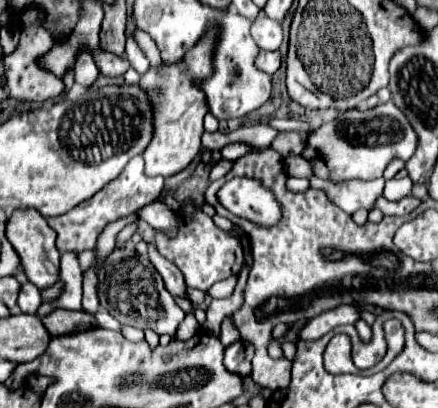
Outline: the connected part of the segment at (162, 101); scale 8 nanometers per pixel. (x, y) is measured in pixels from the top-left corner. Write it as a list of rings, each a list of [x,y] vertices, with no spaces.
[[[208,30],[204,38],[186,54],[184,64],[178,66],[162,66],[160,70],[150,68],[142,78],[140,84],[148,92],[150,104],[154,108],[154,138],[144,152],[146,162],[146,176],[162,176],[170,178],[190,166],[190,162],[200,152],[200,136],[204,132],[202,118],[208,112],[206,96],[200,88],[196,88],[198,78],[206,78],[212,72],[212,52],[216,46],[216,30]]]

